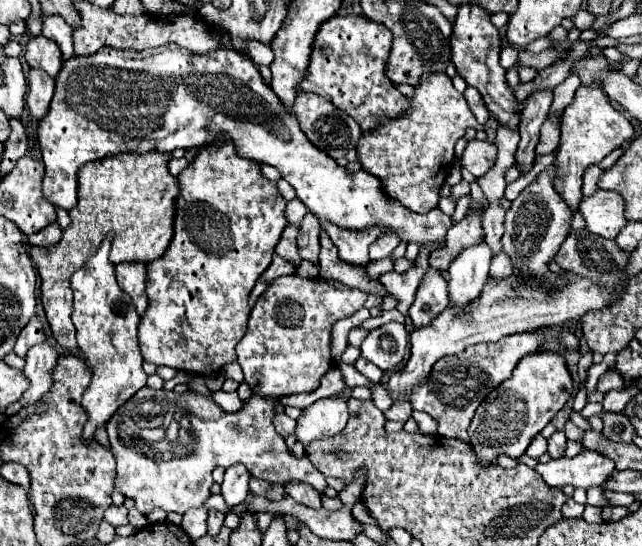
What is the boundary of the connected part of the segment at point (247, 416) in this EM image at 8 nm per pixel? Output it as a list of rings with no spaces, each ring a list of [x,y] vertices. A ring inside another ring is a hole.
[[[142,387],[106,423],[110,447],[116,457],[114,487],[122,495],[134,499],[136,509],[142,515],[148,515],[154,507],[162,507],[166,513],[184,513],[200,507],[210,497],[214,467],[244,463],[256,479],[282,485],[300,481],[322,493],[326,489],[326,477],[306,457],[290,455],[286,451],[284,437],[274,431],[274,403],[276,399],[252,395],[240,411],[228,413],[216,405],[212,397],[202,397],[192,391],[178,395],[174,391],[154,391],[150,387]],[[164,407],[168,407],[166,413]],[[174,411],[186,411],[192,427],[192,439],[182,441],[166,433],[160,439],[146,435],[148,431],[152,433],[152,429],[168,429]],[[174,443],[180,443],[180,447],[174,447]]]

